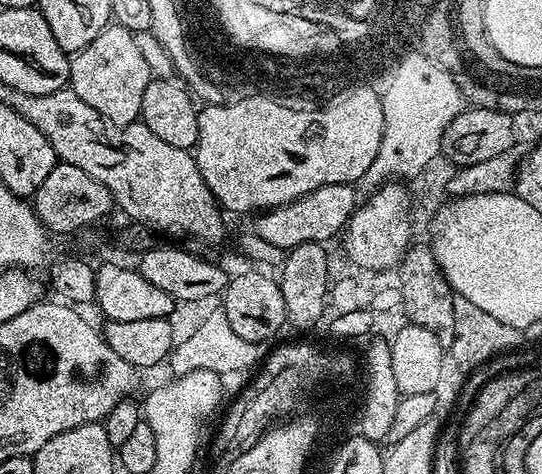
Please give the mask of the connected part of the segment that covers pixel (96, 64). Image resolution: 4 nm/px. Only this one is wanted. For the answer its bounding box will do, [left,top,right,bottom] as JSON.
[69,25,152,127]

